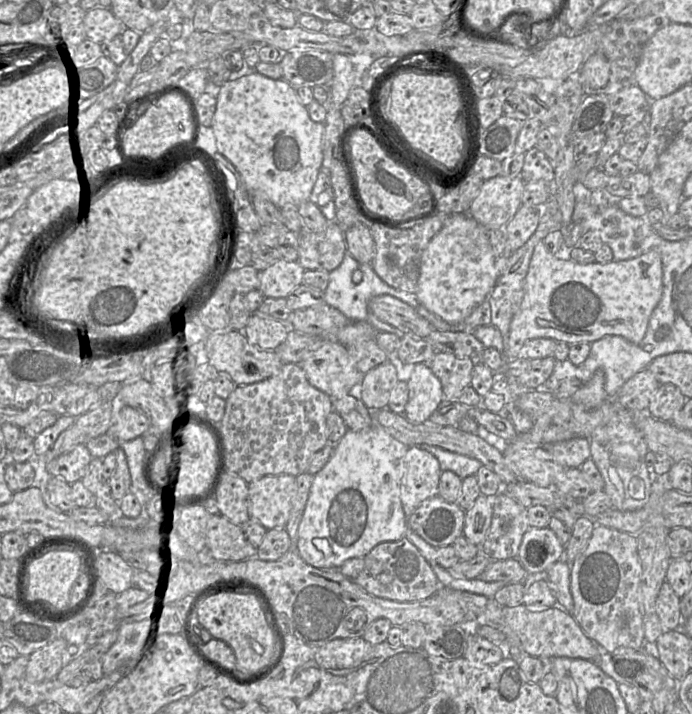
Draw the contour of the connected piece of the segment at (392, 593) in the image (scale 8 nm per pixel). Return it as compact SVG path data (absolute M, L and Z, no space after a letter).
M406 537L382 542L364 557L365 567L353 581L367 593L398 602L426 599L439 589L439 582L429 562Z

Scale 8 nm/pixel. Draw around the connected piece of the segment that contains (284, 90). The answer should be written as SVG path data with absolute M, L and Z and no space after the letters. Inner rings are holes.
M259 72L228 80L220 87L211 128L218 151L236 167L250 198L266 196L279 208L285 205L299 205L309 200L322 166L324 123L316 123L310 119L295 88L287 81L272 79Z

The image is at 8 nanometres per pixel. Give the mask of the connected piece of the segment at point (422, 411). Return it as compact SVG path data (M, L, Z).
M419 363L404 374L409 399L404 416L412 423L429 421L430 416L444 399L442 384L429 364Z

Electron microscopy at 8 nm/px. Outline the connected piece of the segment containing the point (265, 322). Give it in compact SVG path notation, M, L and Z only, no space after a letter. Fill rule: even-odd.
M252 314L243 330L248 342L262 351L276 351L290 327L287 323L260 314Z

